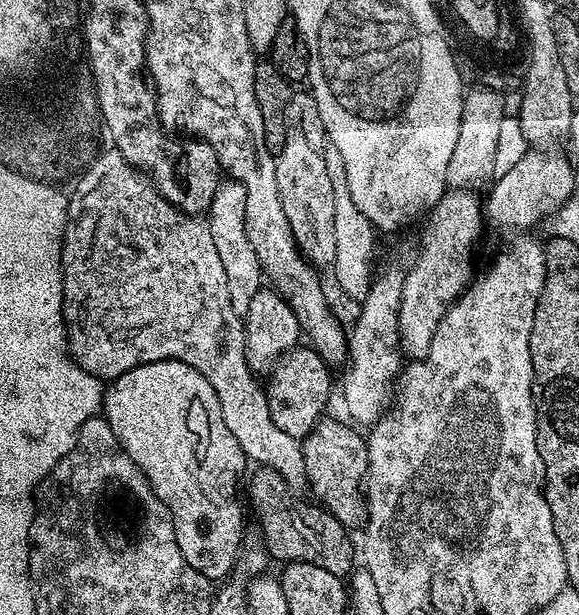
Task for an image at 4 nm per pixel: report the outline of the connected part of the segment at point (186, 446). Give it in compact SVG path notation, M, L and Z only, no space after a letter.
M176 358L135 366L130 368L130 372L122 372L122 376L107 383L102 417L110 424L120 447L147 476L152 490L160 497L160 503L172 515L176 543L178 548L182 548L182 556L186 556L186 564L207 578L227 579L232 566L234 570L237 565L245 541L244 510L236 495L236 485L240 482L246 459L238 440L234 440L230 428L226 428L222 404L218 404L218 396L214 388L210 388L210 380L190 364Z

